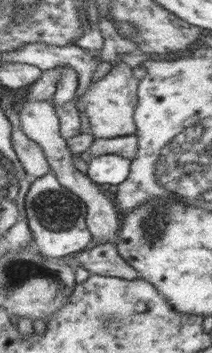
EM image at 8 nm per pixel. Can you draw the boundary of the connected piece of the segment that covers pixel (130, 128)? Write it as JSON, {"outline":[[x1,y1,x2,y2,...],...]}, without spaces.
{"outline":[[118,63,112,71,92,82,76,102,78,112,86,115,95,138,114,138,135,135,137,128,134,112,138,105,139,80,132,76,132,68,125,63]]}

